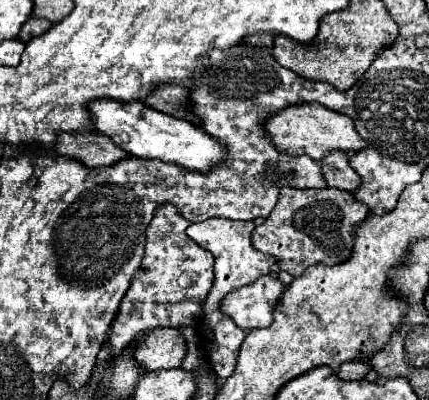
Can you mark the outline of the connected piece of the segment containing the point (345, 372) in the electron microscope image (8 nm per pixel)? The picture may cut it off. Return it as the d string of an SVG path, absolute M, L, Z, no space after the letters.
M349 362L349 364L341 364L337 376L341 380L363 380L369 370L371 366L365 362Z

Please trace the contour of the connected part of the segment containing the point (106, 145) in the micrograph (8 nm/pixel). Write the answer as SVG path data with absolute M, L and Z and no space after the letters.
M61 134L57 140L57 146L53 146L57 154L75 158L83 162L87 168L97 168L97 166L111 166L117 160L129 156L123 148L115 146L107 136L103 134Z

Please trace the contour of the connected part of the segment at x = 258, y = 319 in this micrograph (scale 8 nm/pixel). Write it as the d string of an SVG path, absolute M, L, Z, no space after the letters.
M267 274L253 284L227 294L221 302L221 312L245 332L253 328L265 328L273 322L273 310L281 292L281 280Z

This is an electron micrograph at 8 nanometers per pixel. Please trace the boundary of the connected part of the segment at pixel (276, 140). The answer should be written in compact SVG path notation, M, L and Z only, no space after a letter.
M293 104L277 114L273 114L269 120L263 122L263 128L277 152L289 154L289 156L301 156L307 154L313 160L321 160L331 150L343 150L343 152L357 152L367 148L367 142L355 132L353 120L345 114L333 112L321 104Z

